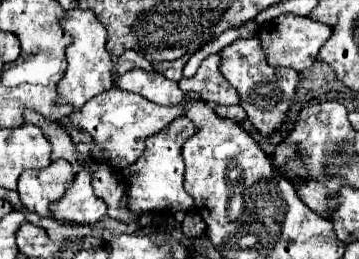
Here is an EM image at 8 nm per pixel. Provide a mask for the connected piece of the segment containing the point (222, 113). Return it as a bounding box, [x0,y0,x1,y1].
[215,106,247,124]

